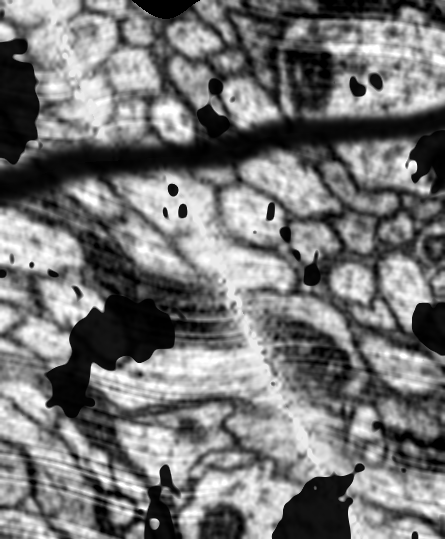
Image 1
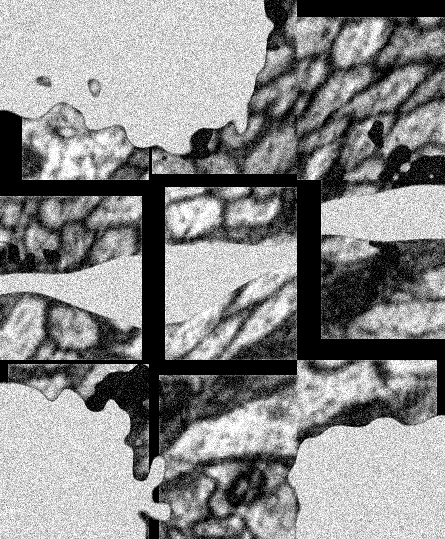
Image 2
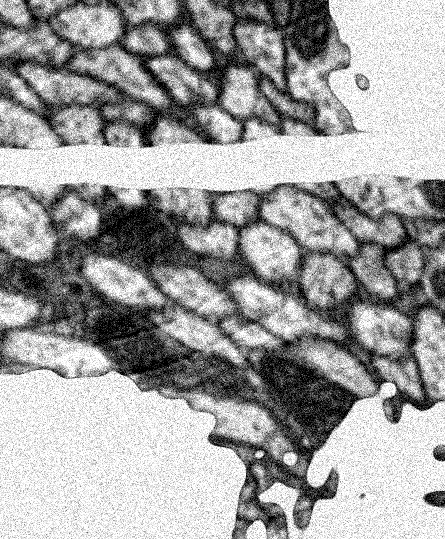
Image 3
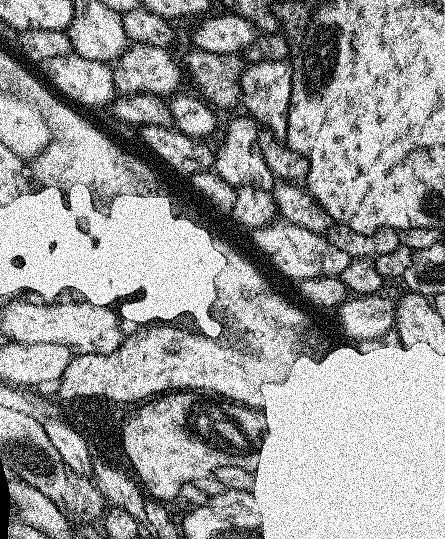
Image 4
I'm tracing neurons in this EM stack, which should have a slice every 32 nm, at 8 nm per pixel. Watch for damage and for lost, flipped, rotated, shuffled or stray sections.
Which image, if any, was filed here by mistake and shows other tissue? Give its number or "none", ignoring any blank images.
none

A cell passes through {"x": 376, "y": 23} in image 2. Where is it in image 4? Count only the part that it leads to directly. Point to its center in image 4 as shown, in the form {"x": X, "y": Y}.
{"x": 83, "y": 83}

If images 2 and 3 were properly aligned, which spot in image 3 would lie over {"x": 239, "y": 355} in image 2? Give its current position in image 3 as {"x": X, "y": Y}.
{"x": 216, "y": 354}

